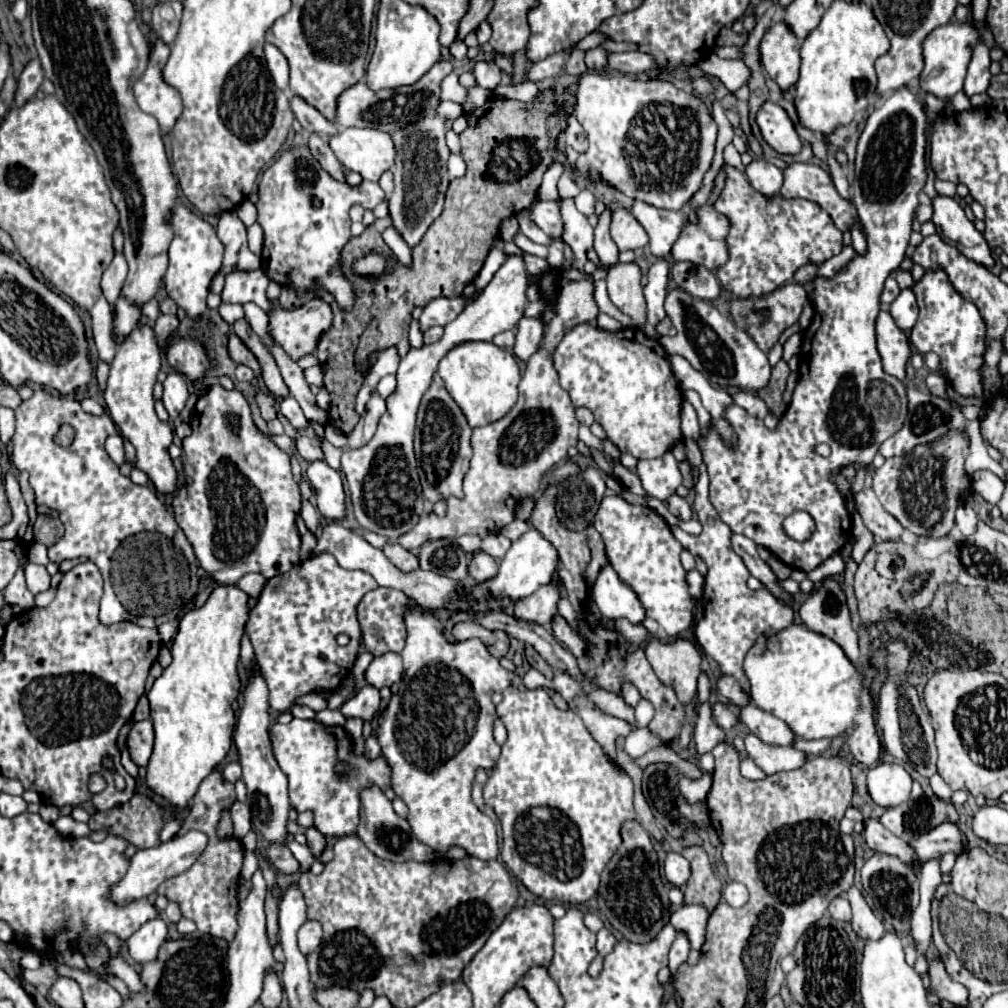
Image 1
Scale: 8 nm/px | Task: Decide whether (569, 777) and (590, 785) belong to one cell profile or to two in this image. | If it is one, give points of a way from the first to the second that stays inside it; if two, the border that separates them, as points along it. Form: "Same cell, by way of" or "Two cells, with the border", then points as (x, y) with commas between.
Same cell, by way of (590, 778)

